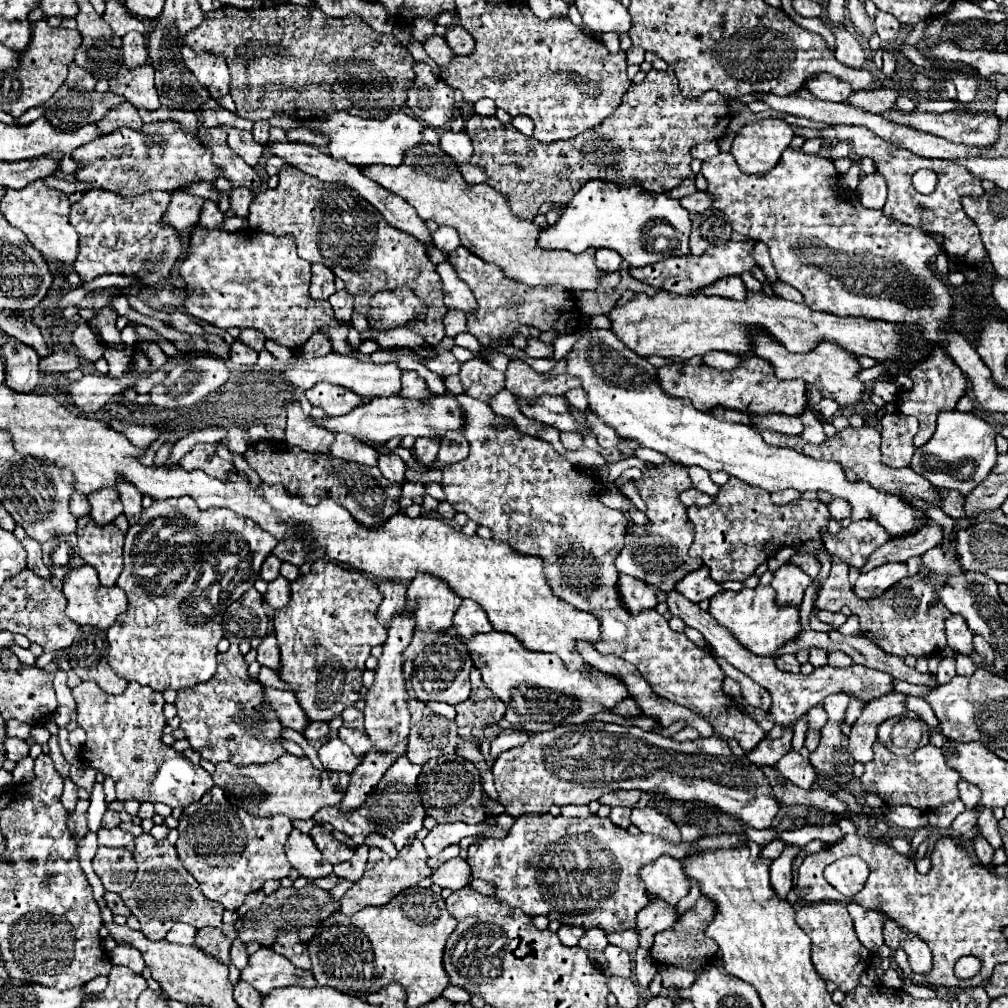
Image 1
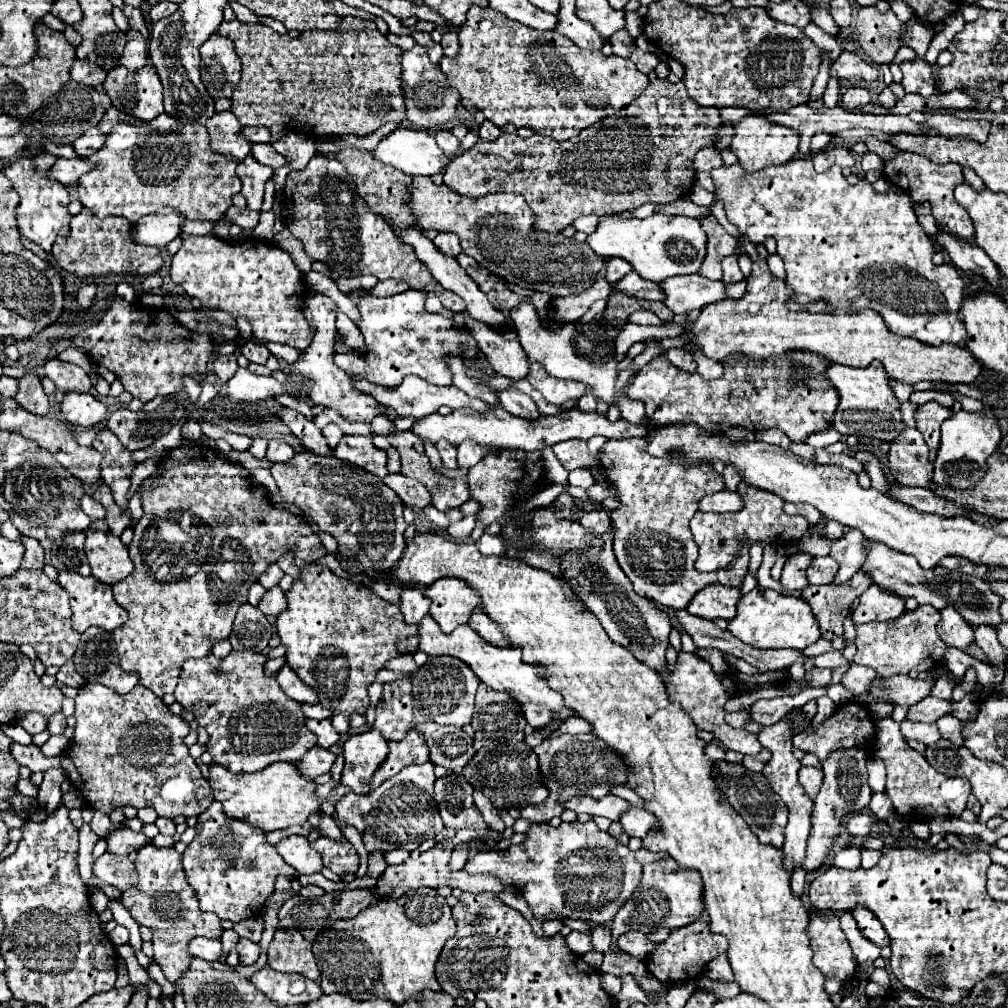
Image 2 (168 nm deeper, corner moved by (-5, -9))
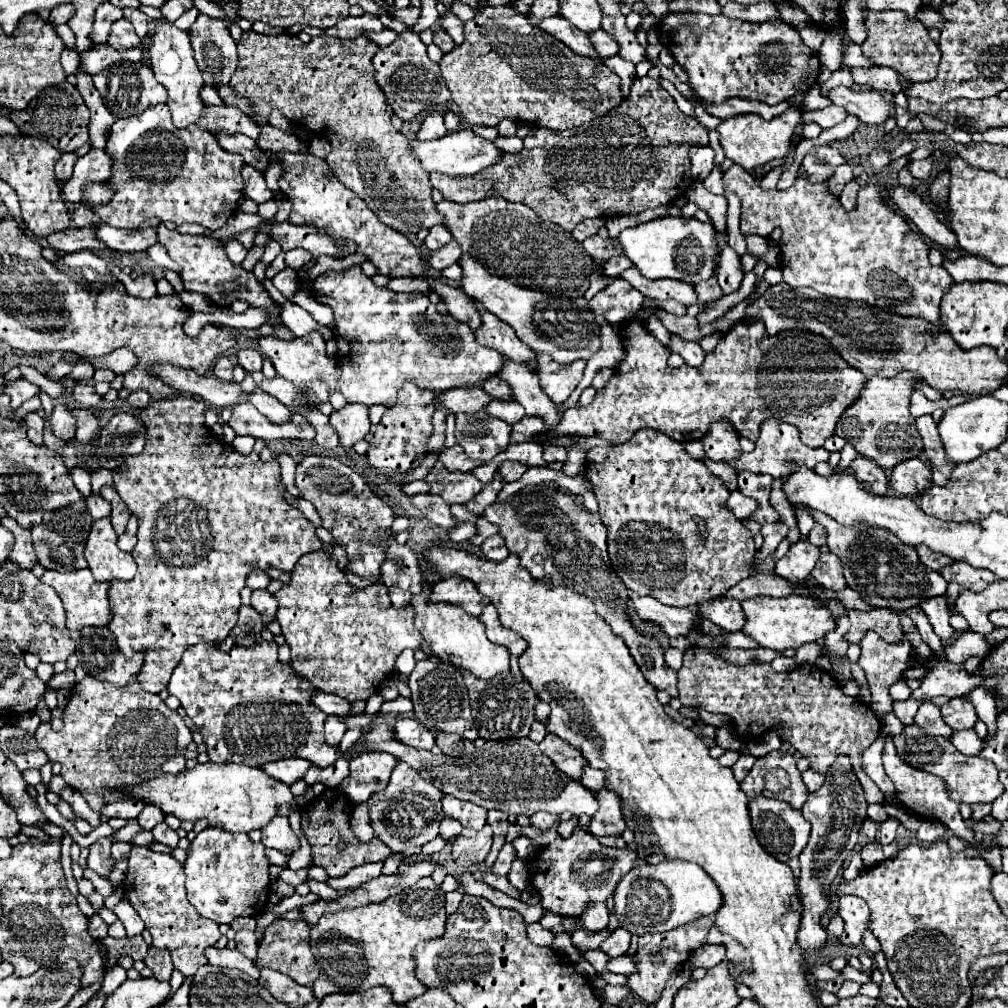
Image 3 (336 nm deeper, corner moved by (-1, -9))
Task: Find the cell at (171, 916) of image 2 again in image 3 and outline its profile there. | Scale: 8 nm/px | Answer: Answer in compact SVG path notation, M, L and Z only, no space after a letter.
M133 847L129 855L129 871L123 881L123 891L131 907L139 913L145 927L153 935L153 947L157 951L169 951L173 969L185 977L195 975L199 965L205 965L203 951L213 947L221 933L219 925L201 917L187 901L183 865L167 853L155 853L147 847Z

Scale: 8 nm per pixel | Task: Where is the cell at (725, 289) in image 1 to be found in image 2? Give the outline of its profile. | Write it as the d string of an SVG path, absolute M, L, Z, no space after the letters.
M685 275L685 277L669 277L661 283L665 293L663 303L673 313L689 313L693 309L701 309L713 301L725 299L725 283L711 281L701 275Z

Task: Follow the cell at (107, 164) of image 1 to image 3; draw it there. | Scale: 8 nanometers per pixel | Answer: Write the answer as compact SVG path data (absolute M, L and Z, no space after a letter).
M165 103L145 109L137 117L117 119L105 151L113 159L111 177L105 181L113 189L113 197L109 203L89 203L89 207L111 227L139 229L143 221L159 217L177 225L199 223L215 231L237 211L237 201L243 195L243 157L225 151L215 135L197 125L177 129Z

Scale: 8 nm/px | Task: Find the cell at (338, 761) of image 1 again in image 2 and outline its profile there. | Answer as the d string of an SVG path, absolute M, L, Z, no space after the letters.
M313 747L309 749L309 753L305 753L305 757L301 757L301 761L293 761L293 765L297 765L297 769L301 769L301 773L309 777L309 781L313 781L323 773L329 773L333 761L335 761L335 755L331 751Z

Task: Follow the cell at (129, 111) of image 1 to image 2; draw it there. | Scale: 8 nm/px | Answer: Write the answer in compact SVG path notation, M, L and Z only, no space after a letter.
M91 127L89 131L85 131L75 143L73 143L73 149L79 157L91 157L93 151L101 149L101 145L105 143L105 137L99 135L97 127Z

